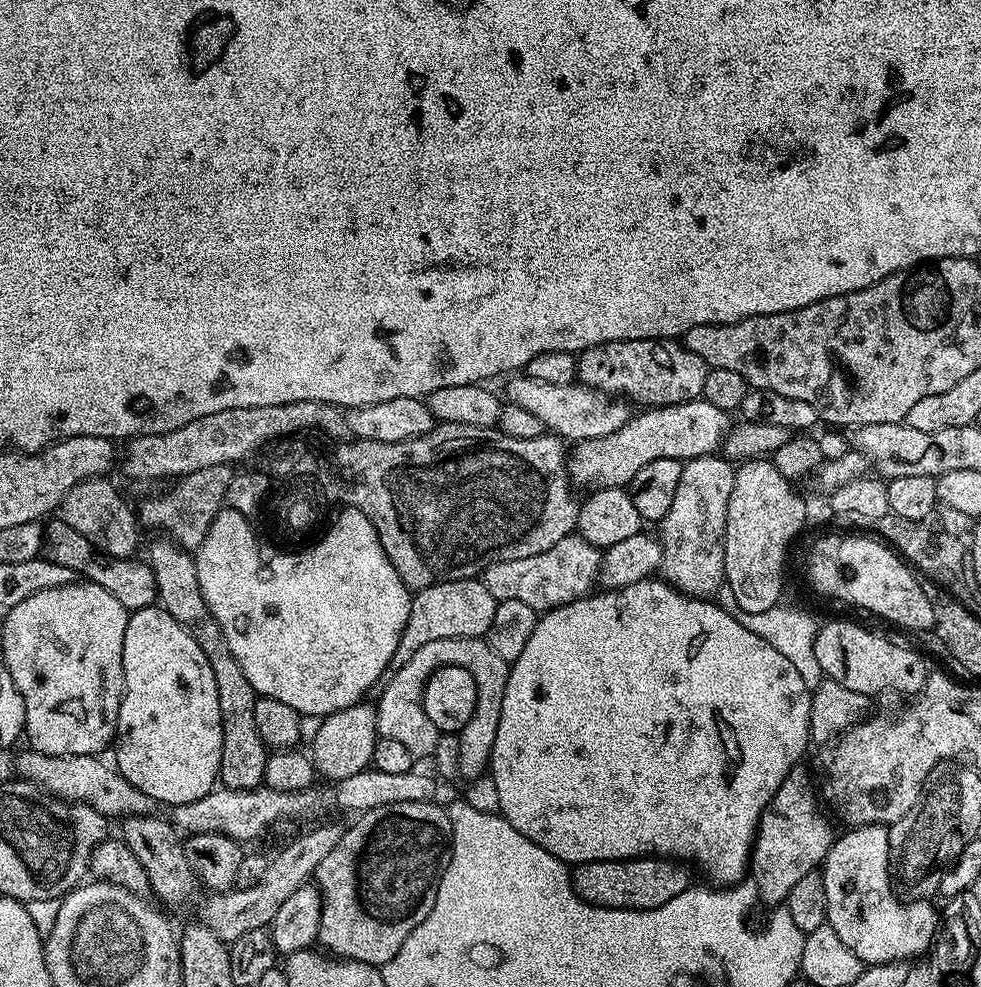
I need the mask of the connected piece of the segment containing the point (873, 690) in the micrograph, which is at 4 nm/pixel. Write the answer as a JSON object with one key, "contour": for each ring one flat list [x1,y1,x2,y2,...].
{"contour":[[832,620,829,624,821,623,817,627,814,658,818,658,818,666,827,679,869,698,875,698,879,692,917,692,922,690,930,675,930,669,914,649,907,648,904,644,895,644,894,641,887,640,860,624,851,624,848,620]]}

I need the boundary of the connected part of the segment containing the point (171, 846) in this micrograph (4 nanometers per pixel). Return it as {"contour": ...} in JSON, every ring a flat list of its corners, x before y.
{"contour":[[149,814,125,817,121,823,123,826,120,834,129,850,146,870,151,891,156,891,164,900,184,900,187,896,194,895,196,888,198,889,196,872,190,867,185,856,183,841,176,826,169,819,159,816]]}

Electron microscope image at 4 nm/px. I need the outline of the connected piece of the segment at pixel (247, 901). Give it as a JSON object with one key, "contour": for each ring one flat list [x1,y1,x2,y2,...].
{"contour":[[343,823,322,824,294,837,276,857,269,859,266,874,256,884,248,887,237,886,223,894,205,895,199,919,225,942,242,938,242,934,250,934,250,930,268,928,282,907,282,902,286,902,290,894,305,887,315,877,318,866,329,856,330,850,334,850,334,846,342,842,344,830]]}

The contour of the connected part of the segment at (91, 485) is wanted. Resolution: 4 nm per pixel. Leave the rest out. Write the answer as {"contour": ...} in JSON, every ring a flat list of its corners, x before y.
{"contour":[[97,478,84,480,73,486,61,502,58,516,70,526,74,526,74,530,78,530,82,538,89,540,94,547,102,549,107,556,132,558,137,555,136,547,140,544,138,516,133,505,131,508,120,497,119,490,110,481,108,478]]}

